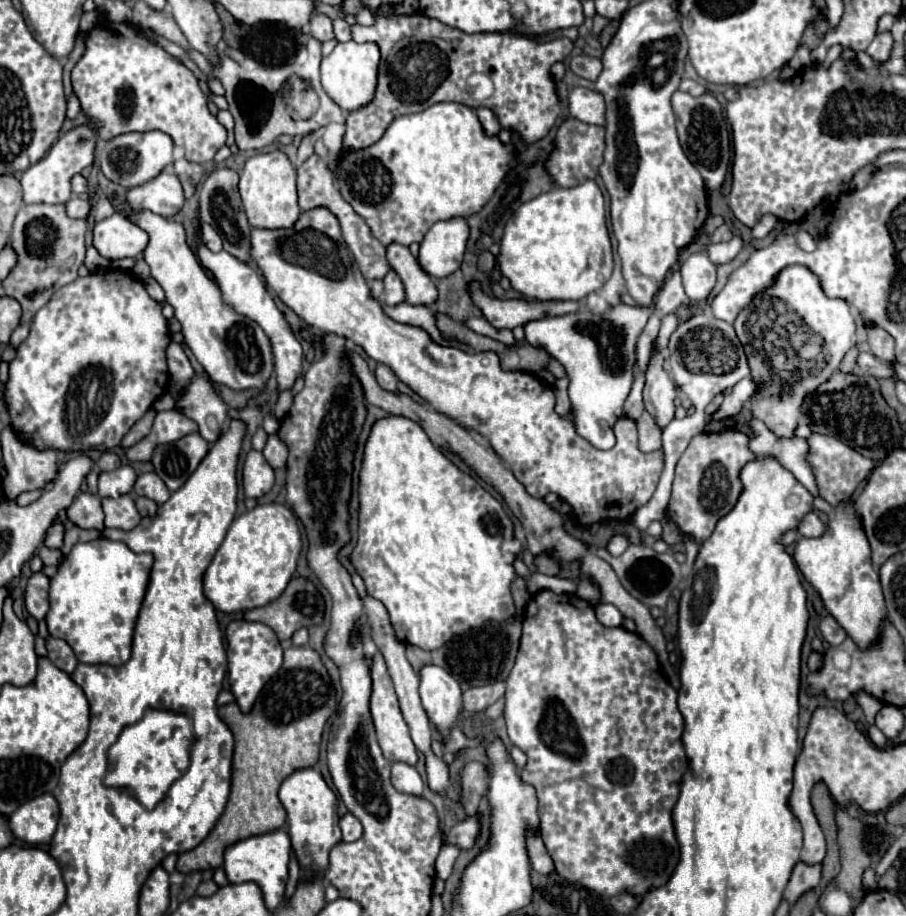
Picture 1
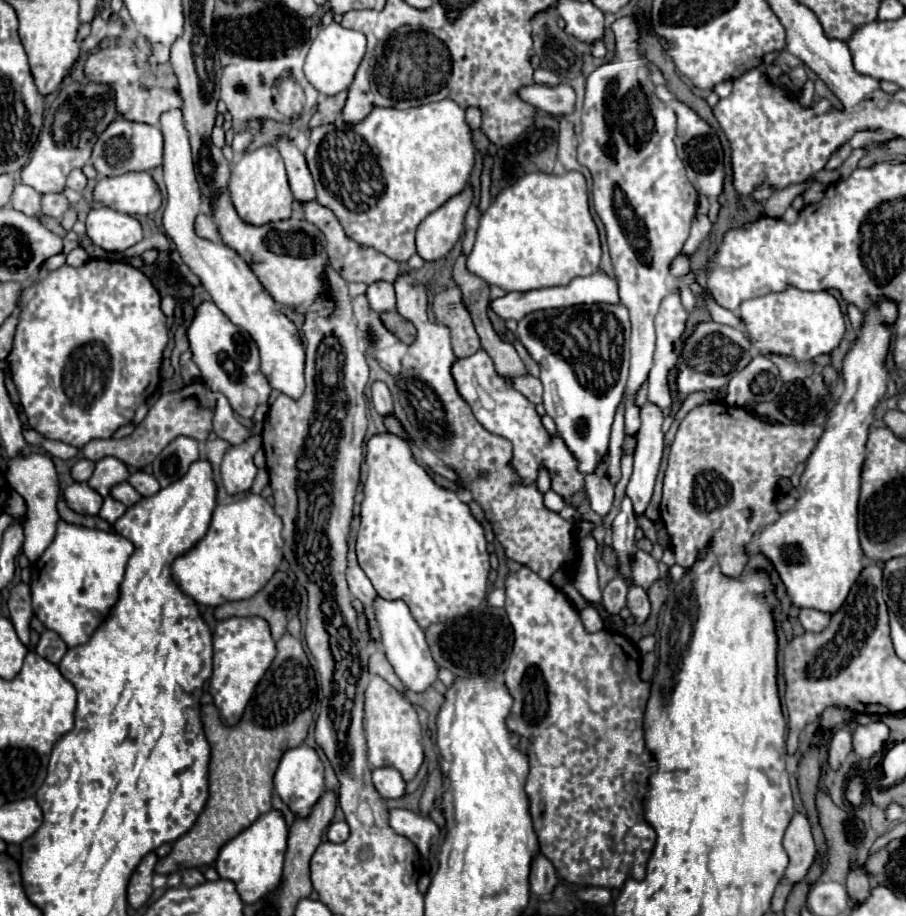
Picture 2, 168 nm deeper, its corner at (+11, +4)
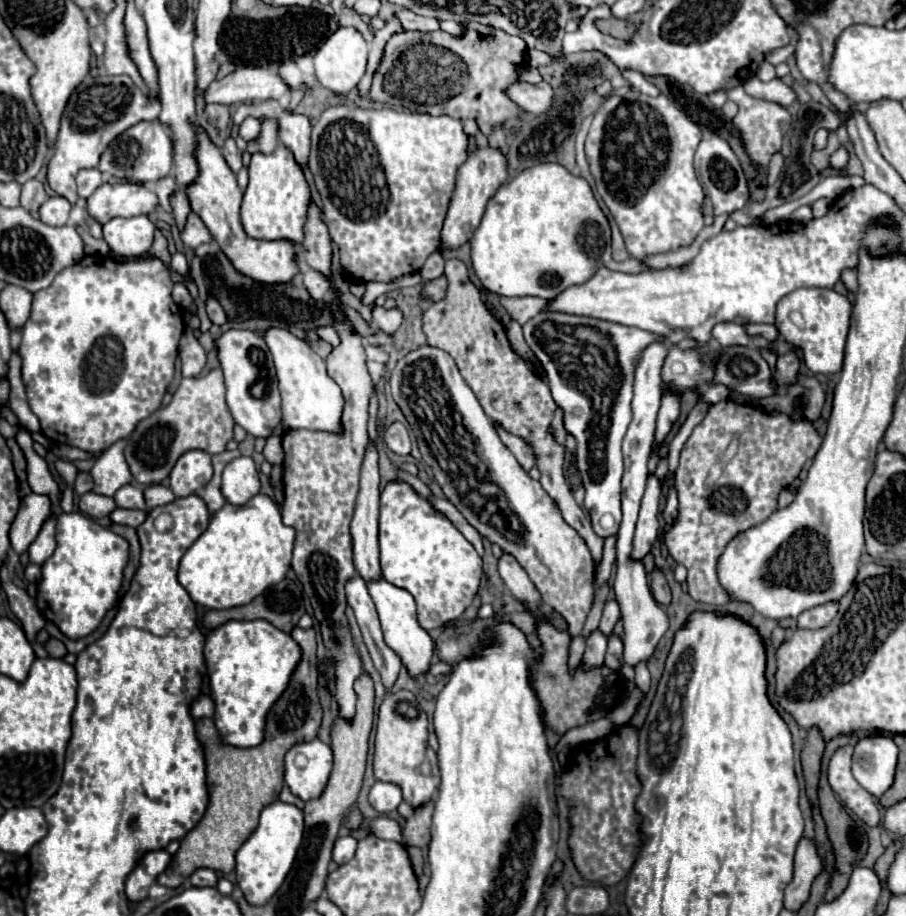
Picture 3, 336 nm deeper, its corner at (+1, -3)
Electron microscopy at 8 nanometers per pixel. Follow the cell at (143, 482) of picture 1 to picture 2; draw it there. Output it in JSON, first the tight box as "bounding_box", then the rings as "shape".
{"bounding_box":[128,471,162,497],"shape":[[[134,471],[130,477],[128,477],[128,483],[142,495],[142,497],[150,497],[150,495],[156,495],[162,487],[160,483],[156,481],[154,475],[146,473],[146,471]]]}

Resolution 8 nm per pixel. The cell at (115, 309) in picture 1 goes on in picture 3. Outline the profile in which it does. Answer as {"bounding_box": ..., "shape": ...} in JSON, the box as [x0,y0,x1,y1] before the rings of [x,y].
{"bounding_box":[18,256,184,454],"shape":[[[84,256],[78,264],[66,268],[66,272],[60,272],[54,278],[54,284],[50,288],[34,294],[32,314],[22,328],[22,344],[20,344],[18,352],[22,356],[22,380],[24,380],[24,386],[26,386],[28,404],[40,420],[40,432],[48,440],[52,440],[54,444],[70,444],[70,446],[76,446],[80,450],[98,454],[98,452],[104,452],[106,448],[110,448],[114,442],[126,438],[136,428],[136,424],[140,420],[144,420],[146,416],[150,416],[152,412],[156,412],[160,408],[160,402],[166,394],[166,388],[174,378],[174,362],[176,362],[176,356],[178,356],[178,340],[180,340],[182,330],[184,330],[182,310],[180,310],[178,304],[174,304],[170,292],[172,292],[170,272],[166,270],[166,266],[158,258],[142,260],[142,262],[116,264],[108,256]]]}

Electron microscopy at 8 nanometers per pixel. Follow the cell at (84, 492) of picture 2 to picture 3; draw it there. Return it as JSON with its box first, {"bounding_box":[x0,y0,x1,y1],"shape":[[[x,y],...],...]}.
{"bounding_box":[78,492,116,520],"shape":[[[86,492],[84,496],[80,496],[78,508],[80,508],[82,514],[86,514],[90,518],[104,520],[116,508],[116,502],[108,496],[102,496],[102,494],[96,494],[96,492]]]}

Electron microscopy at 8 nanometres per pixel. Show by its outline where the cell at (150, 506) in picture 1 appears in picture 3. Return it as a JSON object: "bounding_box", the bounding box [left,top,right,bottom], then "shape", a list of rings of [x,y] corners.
{"bounding_box":[114,484,146,510],"shape":[[[132,484],[122,486],[122,488],[114,494],[114,500],[116,500],[118,508],[136,508],[136,510],[146,510],[142,490],[134,488]]]}

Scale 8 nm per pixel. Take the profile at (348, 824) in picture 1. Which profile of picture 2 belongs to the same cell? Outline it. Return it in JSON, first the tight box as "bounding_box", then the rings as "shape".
{"bounding_box":[326,821,350,843],"shape":[[[334,821],[328,827],[328,833],[326,833],[328,841],[332,841],[332,843],[342,843],[342,841],[348,839],[348,835],[350,835],[350,829],[348,829],[348,823],[346,821],[340,821],[340,823]]]}

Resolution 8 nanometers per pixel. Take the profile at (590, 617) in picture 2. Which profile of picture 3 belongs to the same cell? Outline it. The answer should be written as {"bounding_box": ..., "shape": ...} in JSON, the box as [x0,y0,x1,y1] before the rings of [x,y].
{"bounding_box":[582,630,608,668],"shape":[[[594,630],[588,636],[588,646],[586,646],[586,652],[584,652],[584,658],[582,658],[584,666],[592,668],[592,666],[598,666],[598,664],[604,664],[606,650],[608,650],[608,636],[602,630]]]}

